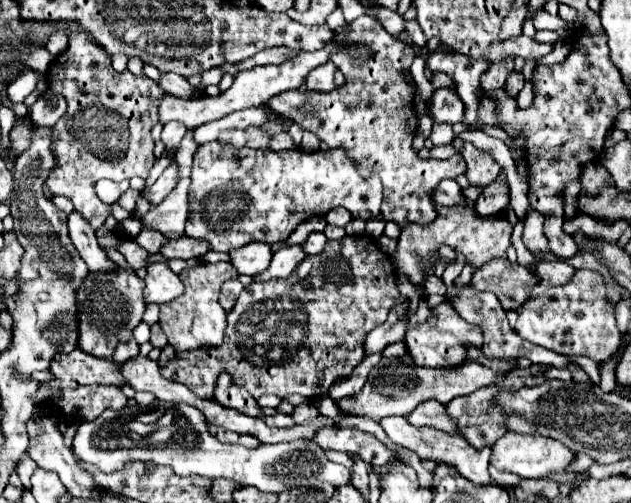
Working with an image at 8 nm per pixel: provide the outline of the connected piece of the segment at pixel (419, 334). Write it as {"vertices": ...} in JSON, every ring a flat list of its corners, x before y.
{"vertices":[[443,301,439,307,435,307,437,313,437,327,427,327,425,323,409,329,405,333,405,343,409,355,415,359,417,365,421,367,457,367,467,359,467,349,469,347,481,347,483,345,483,331,477,325,467,323,453,307,449,301]]}

